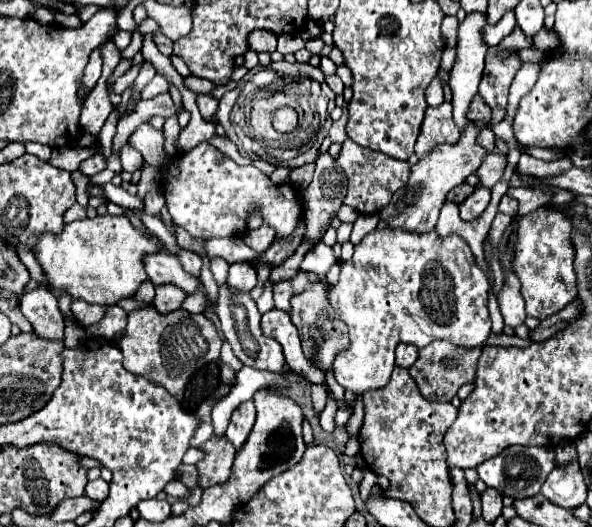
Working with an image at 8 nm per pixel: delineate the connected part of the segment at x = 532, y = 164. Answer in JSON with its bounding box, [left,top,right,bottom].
[518,154,574,178]

